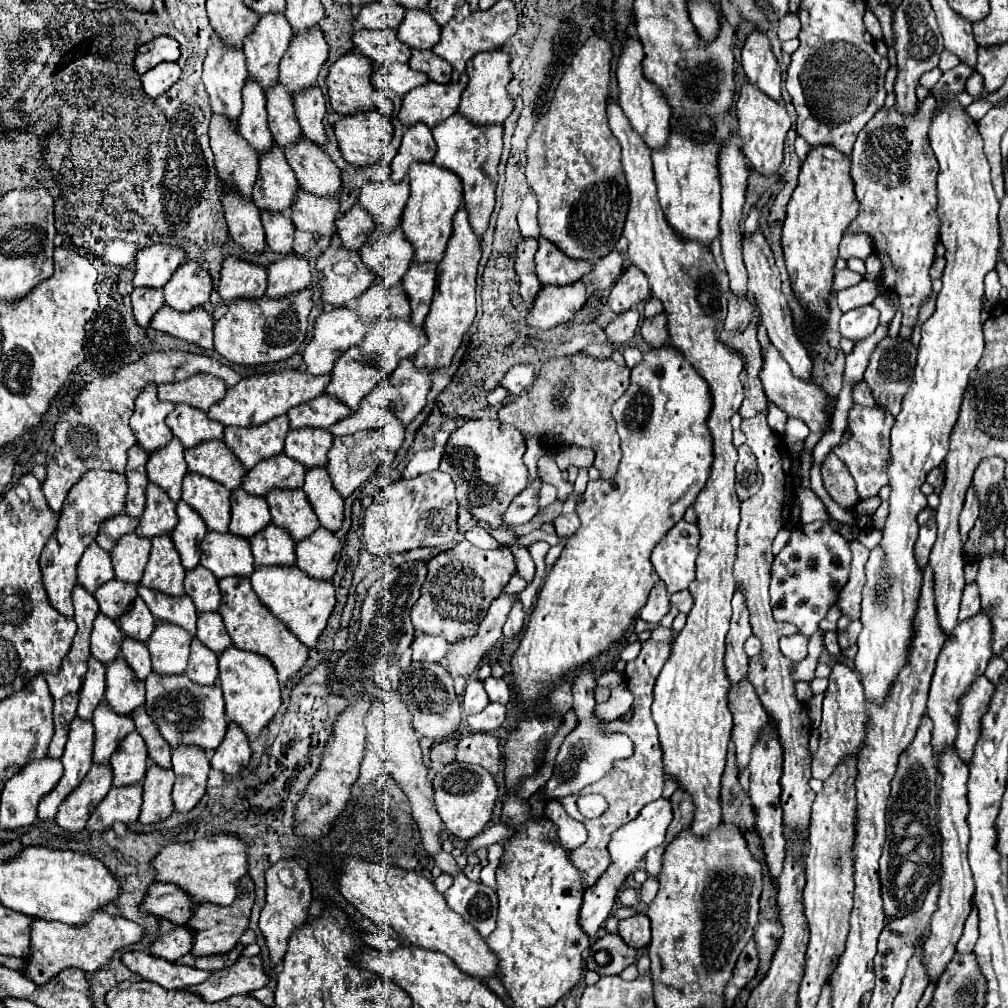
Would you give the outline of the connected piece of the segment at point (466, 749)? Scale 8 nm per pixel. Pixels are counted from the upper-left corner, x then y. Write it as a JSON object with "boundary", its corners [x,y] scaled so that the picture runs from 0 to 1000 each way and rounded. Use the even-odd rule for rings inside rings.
{"boundary":[[[466,727],[454,731],[452,755],[474,757],[491,769],[497,762],[497,752],[495,733],[486,727]]]}

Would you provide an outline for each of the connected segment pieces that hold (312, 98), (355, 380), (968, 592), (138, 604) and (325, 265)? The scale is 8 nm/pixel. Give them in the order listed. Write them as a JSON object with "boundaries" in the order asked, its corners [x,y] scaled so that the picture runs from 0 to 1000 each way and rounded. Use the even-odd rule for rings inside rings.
{"boundaries":[[[[312,84],[310,88],[302,88],[302,92],[296,92],[292,96],[292,108],[300,132],[313,144],[321,144],[325,140],[319,124],[319,118],[323,114],[323,102],[317,86]]],[[[351,342],[333,356],[329,378],[325,380],[323,390],[335,394],[349,408],[353,408],[357,398],[379,378],[379,374],[381,368],[361,360],[357,346]]],[[[962,578],[962,580],[958,580],[956,590],[954,590],[954,600],[952,600],[950,616],[962,614],[962,612],[970,610],[972,606],[974,606],[974,602],[972,602],[972,590],[970,590],[970,584],[968,584],[968,578]]],[[[135,592],[135,596],[131,596],[131,600],[127,602],[127,608],[123,608],[123,612],[119,612],[117,618],[119,618],[119,624],[123,626],[123,630],[137,634],[137,636],[147,636],[147,632],[153,624],[153,612],[139,592]]],[[[325,245],[315,255],[313,269],[319,283],[319,297],[335,305],[359,293],[373,277],[359,261],[357,251],[349,251],[341,245]]]]}

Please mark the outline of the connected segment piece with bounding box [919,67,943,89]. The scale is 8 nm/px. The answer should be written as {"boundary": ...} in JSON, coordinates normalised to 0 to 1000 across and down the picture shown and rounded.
{"boundary":[[[929,66],[925,70],[917,72],[913,76],[913,83],[921,88],[924,88],[927,86],[927,84],[932,80],[932,78],[935,75],[935,71]]]}

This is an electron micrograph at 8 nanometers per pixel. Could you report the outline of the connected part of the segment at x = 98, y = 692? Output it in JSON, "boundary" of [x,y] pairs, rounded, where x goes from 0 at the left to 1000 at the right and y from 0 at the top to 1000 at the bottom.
{"boundary":[[[93,652],[87,654],[87,668],[83,672],[81,684],[79,684],[79,699],[77,699],[77,711],[79,713],[91,713],[93,703],[101,697],[103,686],[105,686],[105,662],[95,656]]]}

